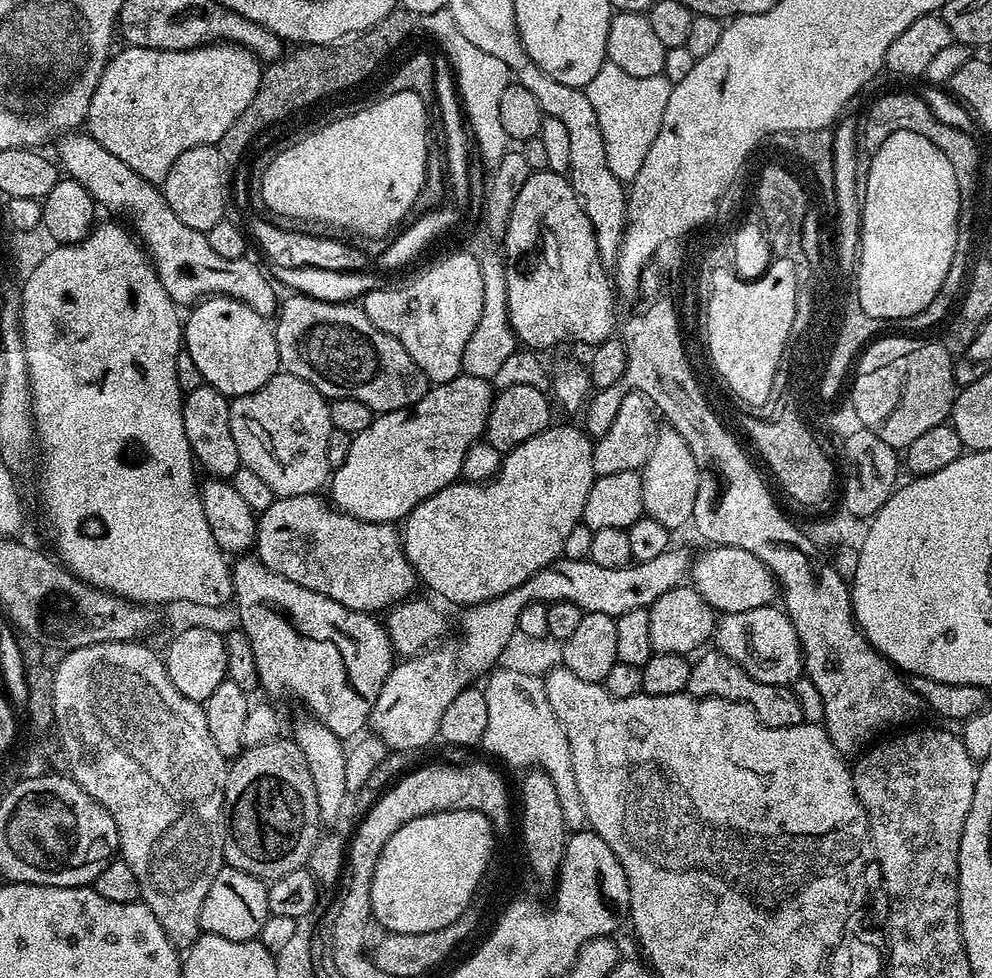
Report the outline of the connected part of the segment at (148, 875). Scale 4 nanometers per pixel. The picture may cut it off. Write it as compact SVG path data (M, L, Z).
M115 640L102 642L94 646L82 646L63 653L60 661L55 661L52 677L54 678L54 721L55 735L60 735L60 748L64 751L64 760L68 763L67 771L94 802L98 802L114 818L114 826L118 830L120 846L119 855L128 863L130 870L138 878L140 900L158 918L158 926L166 930L166 938L178 950L187 950L202 935L200 915L202 902L206 902L206 894L210 894L210 882L225 867L224 862L224 828L222 813L224 811L224 787L228 781L228 764L226 758L214 746L214 738L210 738L210 730L206 726L206 714L201 701L191 700L178 694L178 686L170 682L170 674L166 670L161 653L147 648L144 642L131 640Z

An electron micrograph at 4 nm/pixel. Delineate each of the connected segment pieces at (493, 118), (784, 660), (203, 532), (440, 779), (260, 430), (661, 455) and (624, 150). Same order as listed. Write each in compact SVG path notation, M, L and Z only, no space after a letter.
M447 9L423 16L423 20L427 35L436 38L441 46L441 53L448 59L453 71L457 94L477 155L479 152L487 171L494 171L510 146L508 135L499 117L498 101L502 90L511 83L511 72L504 62L491 57L484 50L479 50L478 46L471 45L458 30L453 15Z
M767 606L721 615L714 633L714 648L734 661L742 670L746 670L746 674L750 674L750 678L758 682L791 686L801 679L804 655L800 653L798 636L788 613L783 607L774 607Z
M97 223L85 240L56 246L53 252L22 280L22 355L28 363L26 375L32 383L34 428L42 449L38 476L40 472L40 496L44 499L44 516L52 527L52 536L56 539L57 550L60 551L59 563L85 584L100 588L103 592L113 592L115 596L133 600L135 604L201 604L204 608L220 608L227 600L229 603L233 599L232 569L229 557L220 549L218 542L214 542L214 534L210 534L210 522L206 522L200 484L198 479L196 480L198 468L194 463L190 442L186 438L184 396L178 386L178 374L174 374L174 362L182 351L184 339L182 312L172 301L170 294L166 294L166 286L162 286L152 259L144 251L144 245L123 223L120 224Z
M424 764L404 772L391 786L384 788L377 795L372 807L363 813L356 833L350 836L346 848L346 862L352 868L368 868L368 860L375 860L382 854L386 842L394 838L394 834L402 824L410 822L419 816L428 816L431 812L453 812L454 810L474 810L487 816L493 825L500 826L508 820L508 788L504 780L488 764Z
M283 370L276 373L258 390L235 397L229 403L230 434L234 434L234 446L238 446L240 463L254 470L258 478L263 478L266 486L274 490L277 498L282 496L311 496L321 491L320 487L330 480L330 469L326 458L326 446L330 446L331 410L329 399L317 388L310 386L302 378Z
M667 426L661 429L661 432L655 433L640 472L642 502L645 513L654 518L654 522L662 522L662 526L676 530L691 521L694 498L698 494L700 471L694 462L694 454L690 454L690 446L686 446L682 434Z
M605 62L586 91L590 106L594 106L594 114L598 116L602 142L606 146L606 162L610 162L614 178L630 182L638 170L642 170L642 162L646 162L654 138L658 138L662 114L666 114L666 102L670 102L672 83L662 74L654 78L633 78L626 70Z

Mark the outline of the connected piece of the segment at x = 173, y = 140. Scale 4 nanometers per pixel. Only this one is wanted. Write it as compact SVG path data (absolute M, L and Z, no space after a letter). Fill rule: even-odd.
M217 42L205 44L203 48L190 50L150 50L124 46L109 59L102 78L90 98L90 110L86 121L86 131L110 154L115 154L121 162L126 162L134 174L146 178L151 184L163 185L170 166L178 154L186 154L194 146L216 145L230 130L230 125L258 94L258 82L262 71L261 61L247 52L239 44Z

